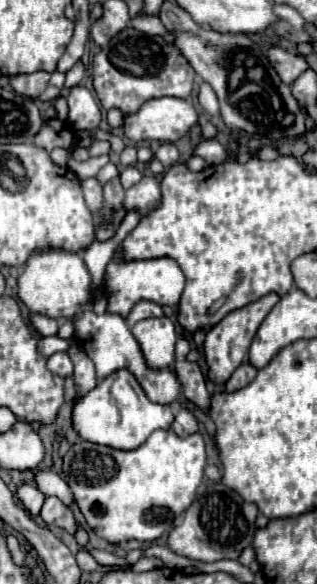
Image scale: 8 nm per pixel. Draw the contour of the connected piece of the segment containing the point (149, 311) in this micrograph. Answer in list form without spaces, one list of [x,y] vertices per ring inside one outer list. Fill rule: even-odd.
[[[139,301],[139,303],[133,307],[133,311],[129,313],[129,317],[127,317],[127,325],[129,325],[129,327],[133,327],[133,325],[135,325],[137,321],[141,321],[141,319],[161,317],[161,315],[163,315],[161,305],[151,303],[151,301]]]

